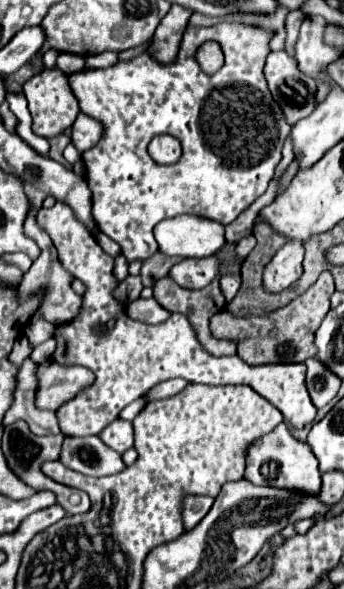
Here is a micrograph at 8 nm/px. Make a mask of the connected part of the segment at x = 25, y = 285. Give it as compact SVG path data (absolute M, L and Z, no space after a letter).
M32 208L32 210L28 212L26 224L24 224L24 232L26 232L26 236L30 236L32 240L36 240L36 244L38 244L40 250L42 250L42 254L32 262L30 270L24 272L18 290L20 290L20 296L30 296L30 294L38 292L40 288L50 286L50 292L44 296L44 302L40 304L40 310L42 310L44 318L46 318L50 324L54 324L54 326L68 324L68 322L74 320L74 316L78 316L82 298L72 290L72 280L74 280L74 276L72 276L68 270L62 268L62 264L60 264L60 260L58 260L58 254L56 254L56 248L54 248L50 236L36 224L36 214L38 214L38 208Z

